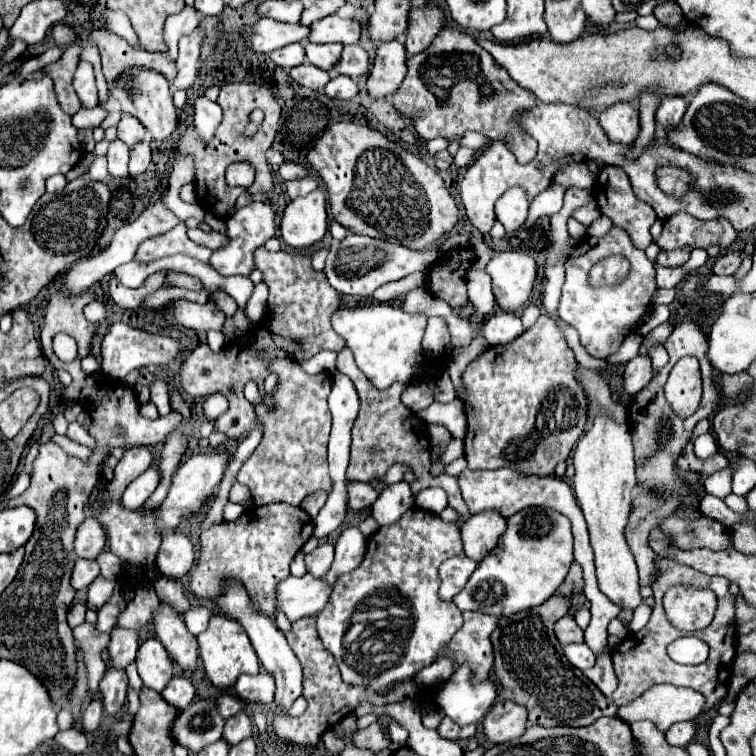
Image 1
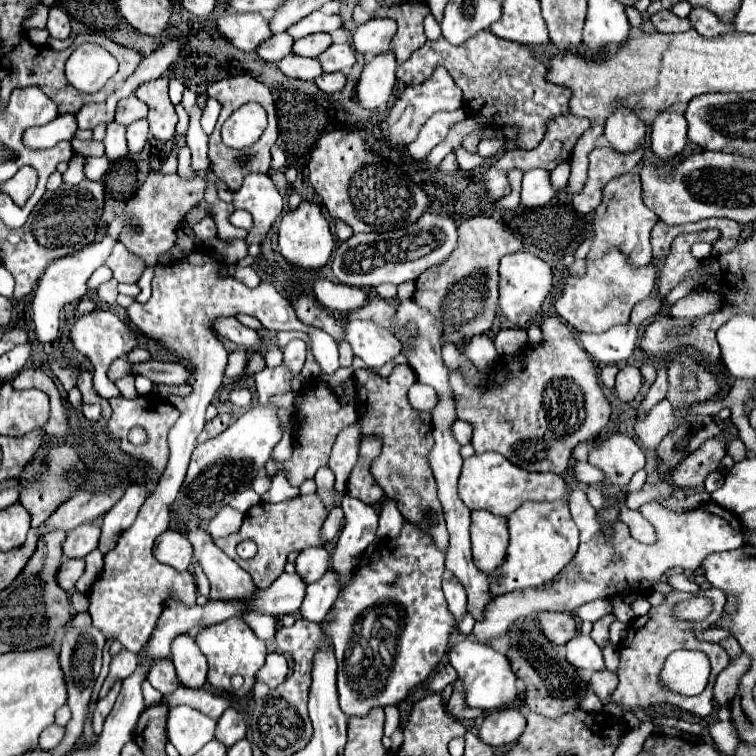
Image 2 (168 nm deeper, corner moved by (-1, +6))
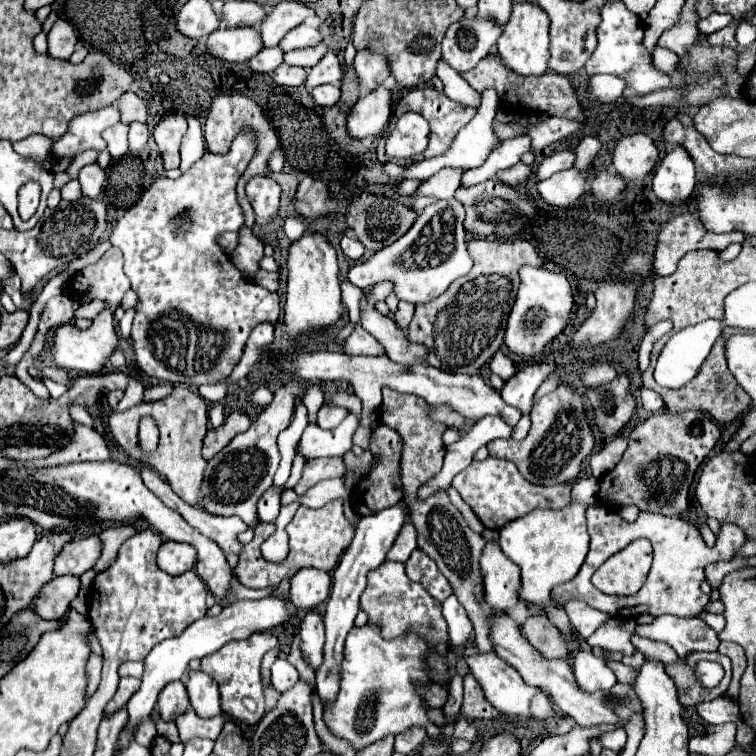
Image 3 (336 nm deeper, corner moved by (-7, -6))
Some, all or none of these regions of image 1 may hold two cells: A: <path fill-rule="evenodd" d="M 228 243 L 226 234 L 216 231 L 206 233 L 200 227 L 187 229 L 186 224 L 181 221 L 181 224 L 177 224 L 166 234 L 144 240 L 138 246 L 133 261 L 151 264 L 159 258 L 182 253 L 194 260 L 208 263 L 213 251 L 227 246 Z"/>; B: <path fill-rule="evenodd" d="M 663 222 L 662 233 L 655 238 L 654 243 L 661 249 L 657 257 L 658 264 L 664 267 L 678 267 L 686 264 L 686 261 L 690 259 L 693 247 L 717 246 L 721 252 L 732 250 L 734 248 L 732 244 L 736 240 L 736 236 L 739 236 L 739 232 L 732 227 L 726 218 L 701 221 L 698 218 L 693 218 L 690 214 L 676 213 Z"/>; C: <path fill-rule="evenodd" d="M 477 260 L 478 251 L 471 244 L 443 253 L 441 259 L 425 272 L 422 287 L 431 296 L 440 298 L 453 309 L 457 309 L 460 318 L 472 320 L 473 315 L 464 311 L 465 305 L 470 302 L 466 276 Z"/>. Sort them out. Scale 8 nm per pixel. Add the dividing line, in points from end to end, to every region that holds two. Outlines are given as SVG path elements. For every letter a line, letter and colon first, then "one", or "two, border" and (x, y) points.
A: two, border (187, 229), (186, 234), (194, 242), (212, 251)
B: two, border (692, 247), (687, 244), (671, 250), (661, 250)
C: one

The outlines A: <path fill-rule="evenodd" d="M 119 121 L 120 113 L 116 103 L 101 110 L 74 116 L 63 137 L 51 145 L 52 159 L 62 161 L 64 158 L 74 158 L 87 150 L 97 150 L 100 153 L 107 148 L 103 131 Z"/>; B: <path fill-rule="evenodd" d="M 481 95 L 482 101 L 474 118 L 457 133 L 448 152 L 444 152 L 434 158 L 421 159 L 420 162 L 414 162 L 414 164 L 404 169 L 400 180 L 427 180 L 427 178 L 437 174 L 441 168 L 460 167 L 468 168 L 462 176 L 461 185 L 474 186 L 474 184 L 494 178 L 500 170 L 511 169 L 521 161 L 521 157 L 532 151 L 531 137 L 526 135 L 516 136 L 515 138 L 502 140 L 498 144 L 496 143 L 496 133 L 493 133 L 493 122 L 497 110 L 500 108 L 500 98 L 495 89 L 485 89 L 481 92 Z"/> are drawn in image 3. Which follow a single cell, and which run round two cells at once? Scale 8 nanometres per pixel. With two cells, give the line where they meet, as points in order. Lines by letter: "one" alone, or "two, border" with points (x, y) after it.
A: one
B: two, border (497, 144), (481, 165), (468, 169)

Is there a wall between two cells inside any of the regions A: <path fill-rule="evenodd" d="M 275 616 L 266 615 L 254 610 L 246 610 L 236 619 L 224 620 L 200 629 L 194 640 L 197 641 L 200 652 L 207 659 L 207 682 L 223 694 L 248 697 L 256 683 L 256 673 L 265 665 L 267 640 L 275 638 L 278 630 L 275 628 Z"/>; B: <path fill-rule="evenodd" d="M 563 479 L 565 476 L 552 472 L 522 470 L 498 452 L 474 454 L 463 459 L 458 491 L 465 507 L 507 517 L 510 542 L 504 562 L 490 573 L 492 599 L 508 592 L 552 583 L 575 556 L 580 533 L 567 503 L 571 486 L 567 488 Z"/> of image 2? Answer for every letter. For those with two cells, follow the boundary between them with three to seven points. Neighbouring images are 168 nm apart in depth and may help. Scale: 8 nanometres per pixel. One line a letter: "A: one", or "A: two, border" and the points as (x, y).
A: two, border (241, 617), (253, 633), (265, 641)
B: two, border (566, 502), (564, 500), (523, 501), (507, 517)

